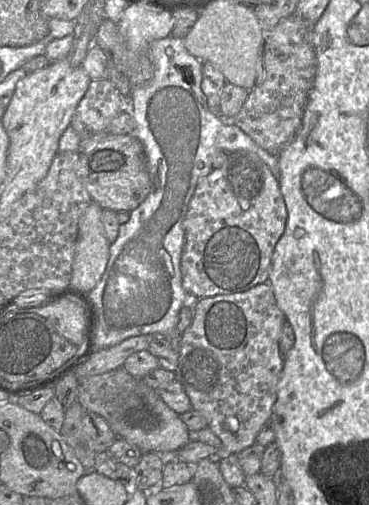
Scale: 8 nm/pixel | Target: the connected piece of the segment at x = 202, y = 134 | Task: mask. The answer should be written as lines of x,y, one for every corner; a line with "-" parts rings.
172,36
155,40
150,44
148,54
153,65
152,79
143,87
132,87
131,97
126,100
127,110
130,111
135,123
134,136
139,140
144,149
148,170
152,179
152,189
147,198
136,209
130,212
129,220
125,224
120,225
117,239
110,244
109,260
106,269
100,281
89,293
90,297
88,300
97,315
97,329
94,337
95,352
115,346
130,337
141,335
172,336
175,332
175,327
179,319
179,312
181,308
190,301
189,294
183,288
181,274
181,256
185,244
183,221
188,210
189,202
201,178
207,176
214,168
221,167
227,159
227,154
235,151
247,151
256,154
269,167
277,180
280,173
277,155
271,154
258,146
244,131
233,124
233,120
227,121
211,112
207,104
207,99
201,90
202,62
188,52
184,46
183,40
173,38

